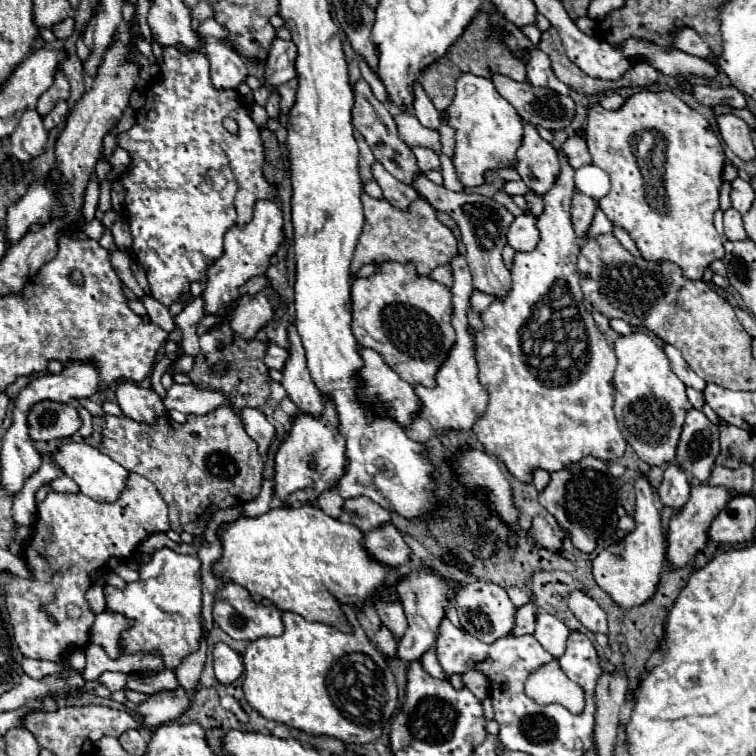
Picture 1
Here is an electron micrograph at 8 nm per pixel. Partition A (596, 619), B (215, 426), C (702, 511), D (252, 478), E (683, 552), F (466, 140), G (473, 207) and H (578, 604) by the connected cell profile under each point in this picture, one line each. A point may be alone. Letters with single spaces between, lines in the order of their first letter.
A H
B D
C E
F
G

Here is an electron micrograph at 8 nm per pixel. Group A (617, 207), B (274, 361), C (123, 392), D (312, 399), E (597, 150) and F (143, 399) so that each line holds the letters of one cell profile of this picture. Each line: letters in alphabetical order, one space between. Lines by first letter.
A E
B
C F
D

